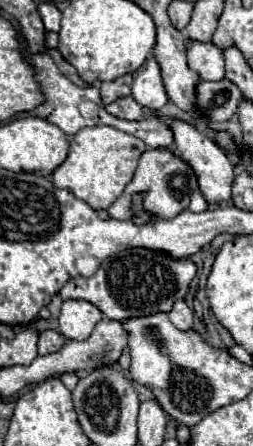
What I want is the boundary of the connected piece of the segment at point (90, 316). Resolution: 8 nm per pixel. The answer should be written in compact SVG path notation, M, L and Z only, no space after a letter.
M64 301L62 311L60 311L60 333L66 339L76 339L76 341L84 341L90 337L90 333L94 331L96 323L102 319L102 311L98 307L94 307L88 301Z

